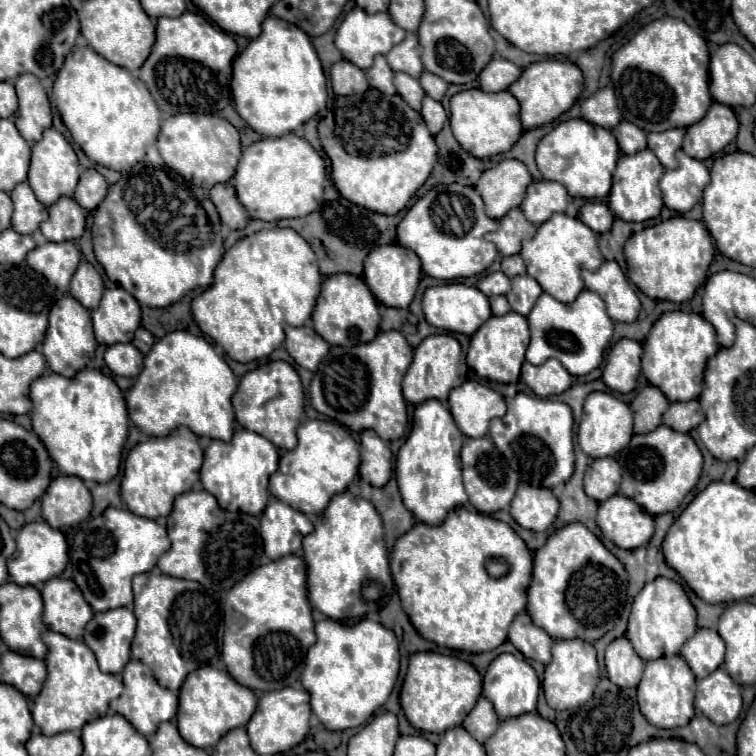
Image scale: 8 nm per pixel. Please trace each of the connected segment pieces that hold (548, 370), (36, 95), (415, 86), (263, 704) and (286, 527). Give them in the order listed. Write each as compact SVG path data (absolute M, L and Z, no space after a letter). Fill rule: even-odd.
M548 359L542 365L532 365L524 361L520 379L538 395L538 397L550 397L560 395L572 385L572 375L556 361Z
M20 75L16 79L16 93L20 107L14 113L14 123L28 143L36 143L42 139L42 131L52 127L50 101L34 75Z
M396 73L394 75L394 87L398 91L398 95L416 111L420 111L422 107L422 99L424 99L424 89L420 87L418 79L412 79L410 75L404 73Z
M284 687L280 691L270 691L264 693L258 701L258 707L248 721L248 737L250 745L258 755L276 755L292 749L294 745L302 743L304 737L308 735L308 721L310 721L310 703L308 703L308 693L304 689L292 689Z
M270 499L262 513L262 543L268 559L280 559L284 555L298 553L302 539L313 531L308 517L278 499Z

